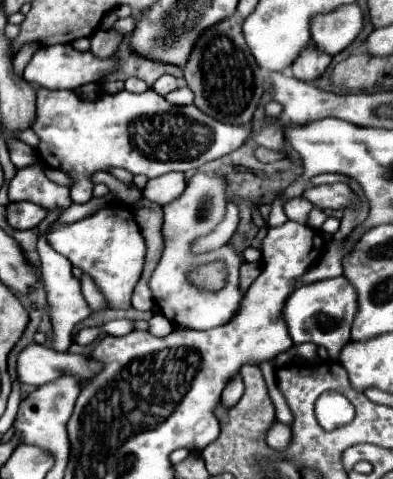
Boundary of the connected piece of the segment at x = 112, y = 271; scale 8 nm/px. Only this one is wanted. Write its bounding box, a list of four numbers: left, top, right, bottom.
[47,201,147,309]

